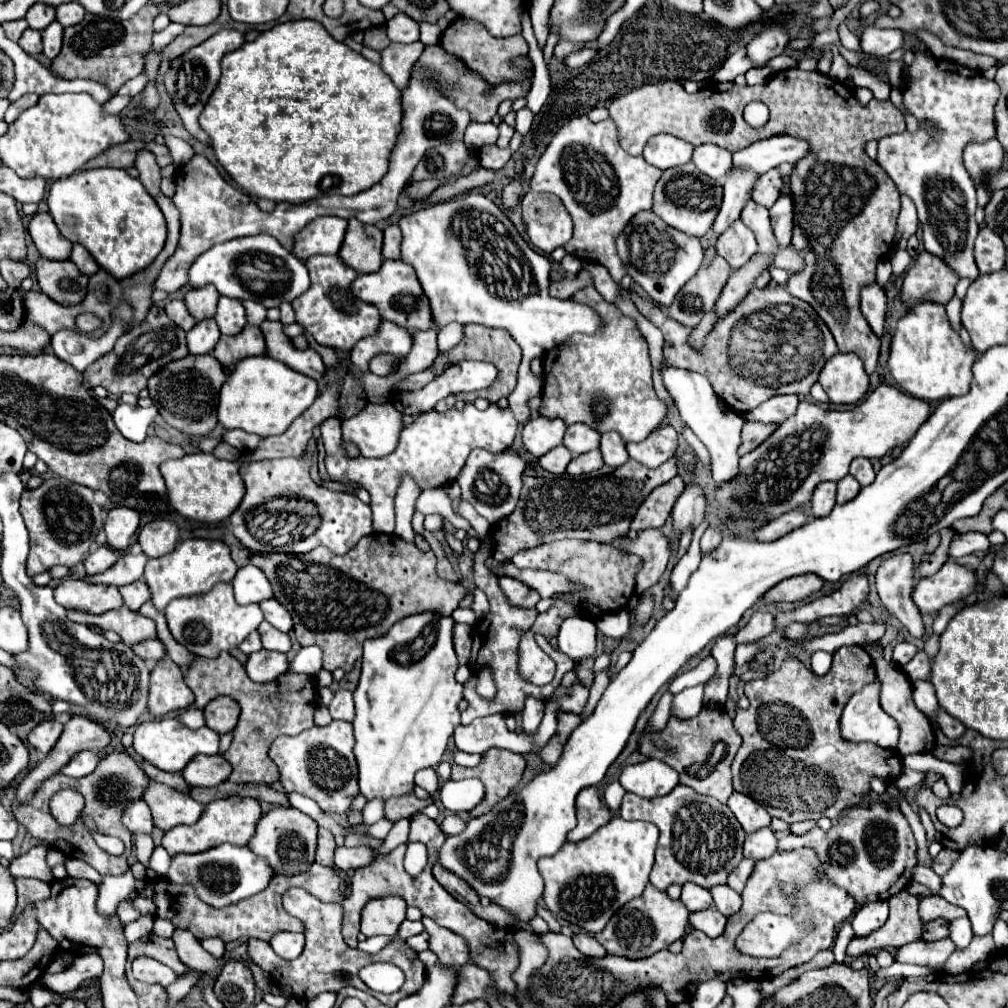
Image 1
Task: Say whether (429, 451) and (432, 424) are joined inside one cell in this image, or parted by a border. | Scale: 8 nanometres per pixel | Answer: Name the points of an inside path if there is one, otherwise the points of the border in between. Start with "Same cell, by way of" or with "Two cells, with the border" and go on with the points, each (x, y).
Same cell, by way of (432, 438)

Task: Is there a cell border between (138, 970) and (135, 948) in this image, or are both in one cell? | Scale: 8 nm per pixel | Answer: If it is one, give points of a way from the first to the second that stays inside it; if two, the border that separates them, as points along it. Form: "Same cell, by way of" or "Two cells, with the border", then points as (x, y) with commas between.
Two cells, with the border (133, 961), (140, 956), (153, 957), (154, 959), (161, 961), (165, 965), (168, 965), (177, 974), (178, 978)

